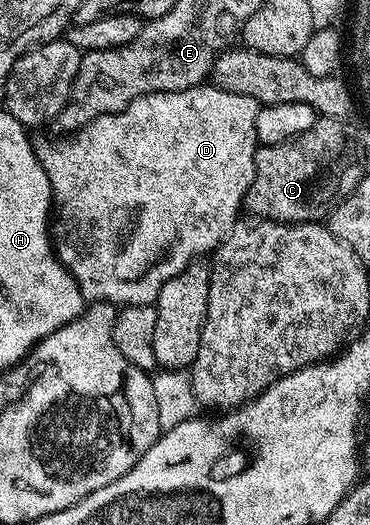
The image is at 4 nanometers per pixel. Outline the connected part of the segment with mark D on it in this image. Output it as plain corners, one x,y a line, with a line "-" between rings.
205,83
190,87
186,91
142,95
134,99
134,103
130,103
122,112
102,115
81,127
77,133
67,139
56,139
60,140
56,142
44,141
41,145
39,142
35,146
36,157
42,163
52,188
54,206
54,220
50,225
52,248
56,250
56,257
78,283
85,302
111,301
117,307
153,304
164,284
174,279
174,275
182,272
191,261
203,258
219,249
241,216
244,196
247,195
250,183
254,179
256,170
254,159
258,148
256,124
260,107
260,102
250,99
250,95
234,95
225,89
216,88
211,83

